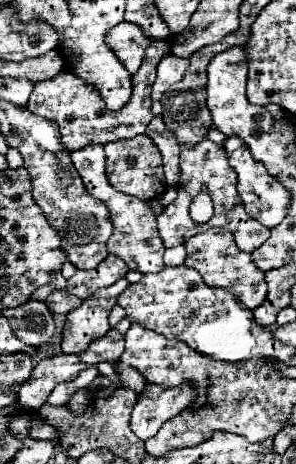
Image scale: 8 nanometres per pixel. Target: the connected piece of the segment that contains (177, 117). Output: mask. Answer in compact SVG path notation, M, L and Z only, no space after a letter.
M214 43L214 45L208 45L208 47L202 47L198 49L196 53L192 53L190 57L190 67L188 71L184 73L184 79L180 83L174 85L172 93L166 91L162 95L162 117L164 117L164 123L170 131L174 131L174 135L178 137L180 145L182 147L192 147L196 145L200 139L204 139L208 135L208 129L212 125L212 119L210 119L210 111L206 107L206 67L208 63L212 61L214 55L222 53L222 43Z

